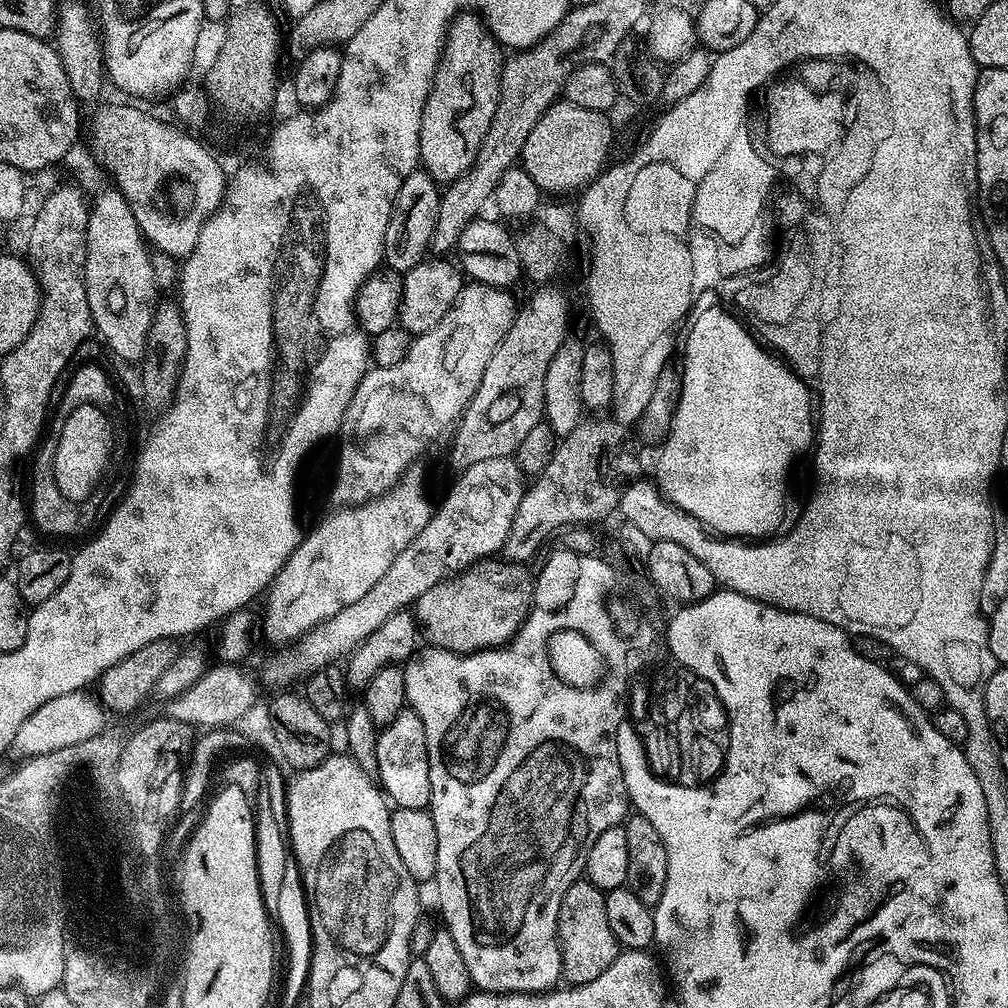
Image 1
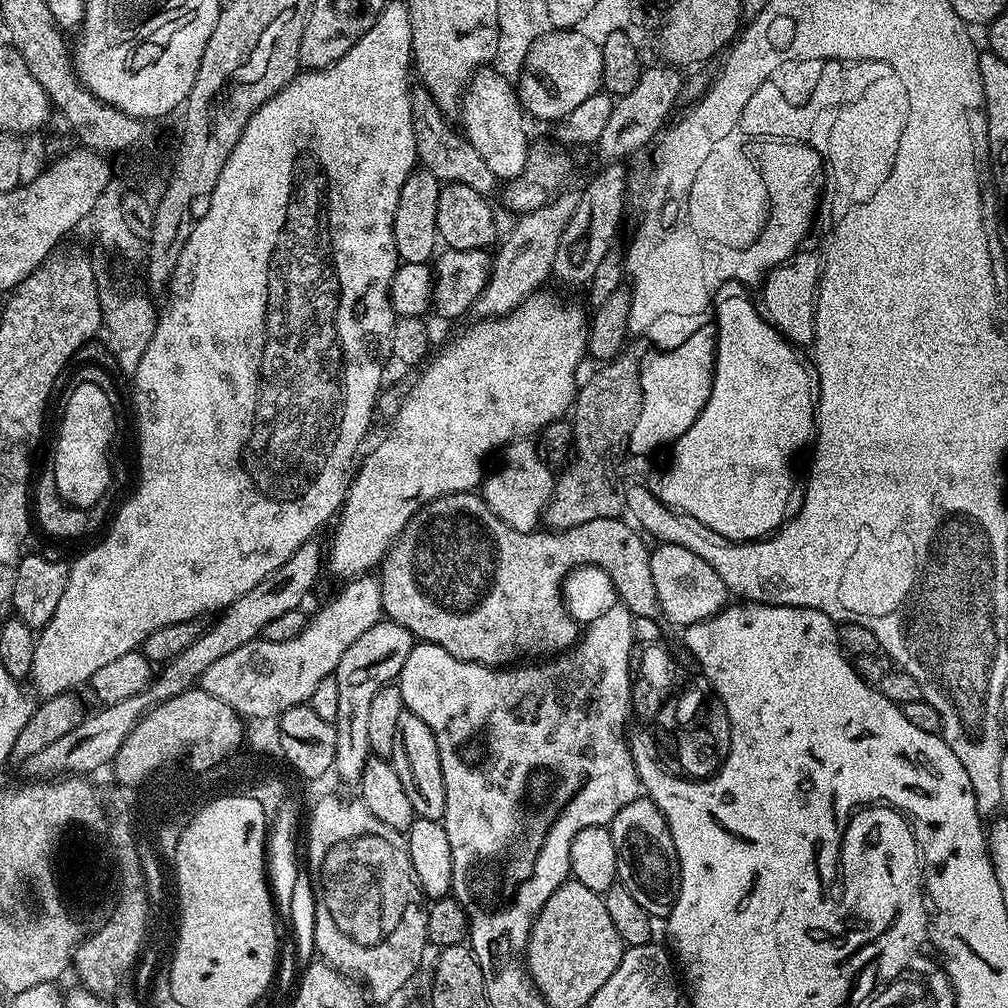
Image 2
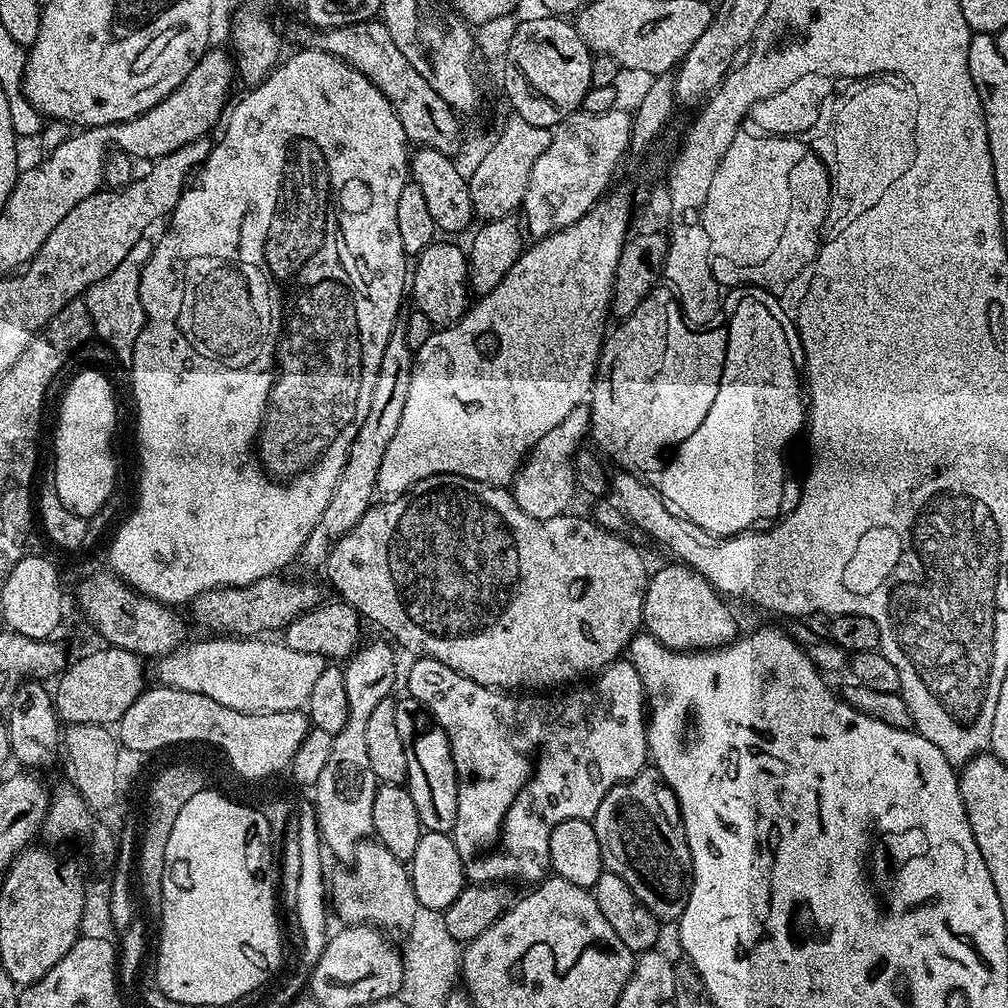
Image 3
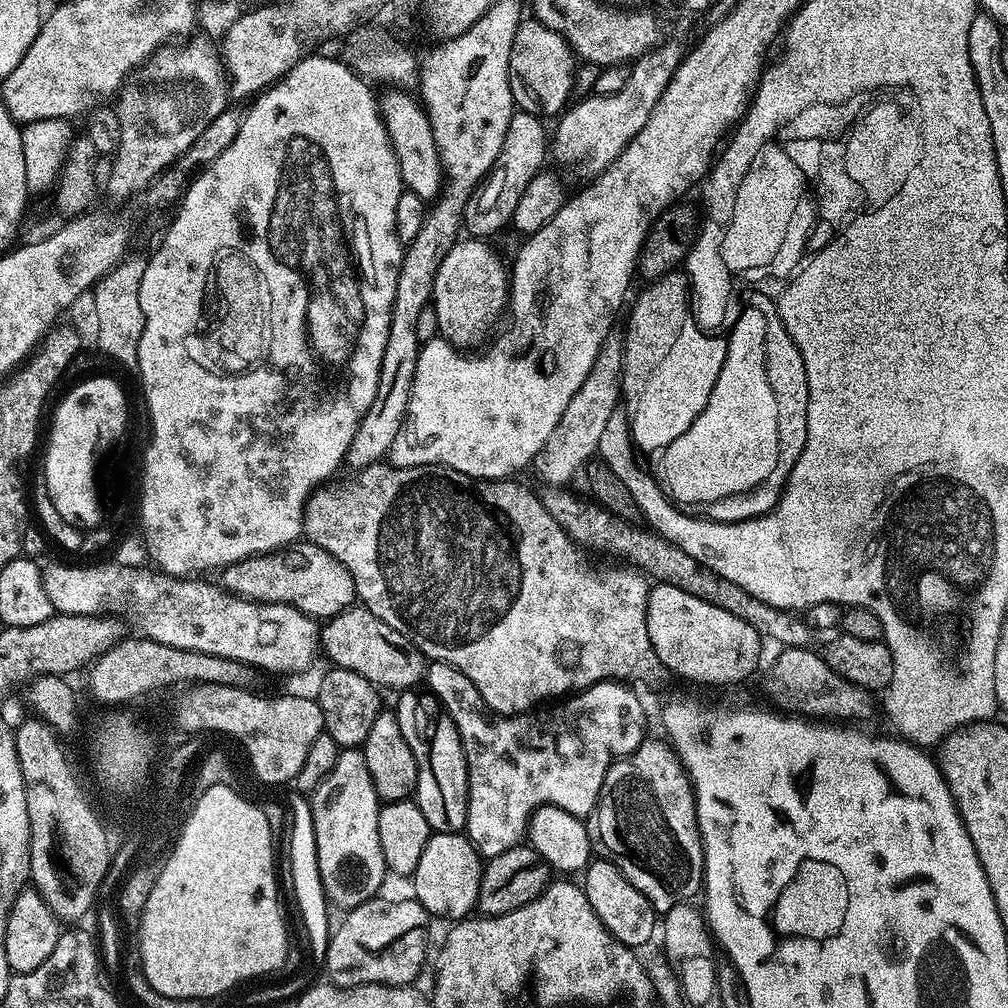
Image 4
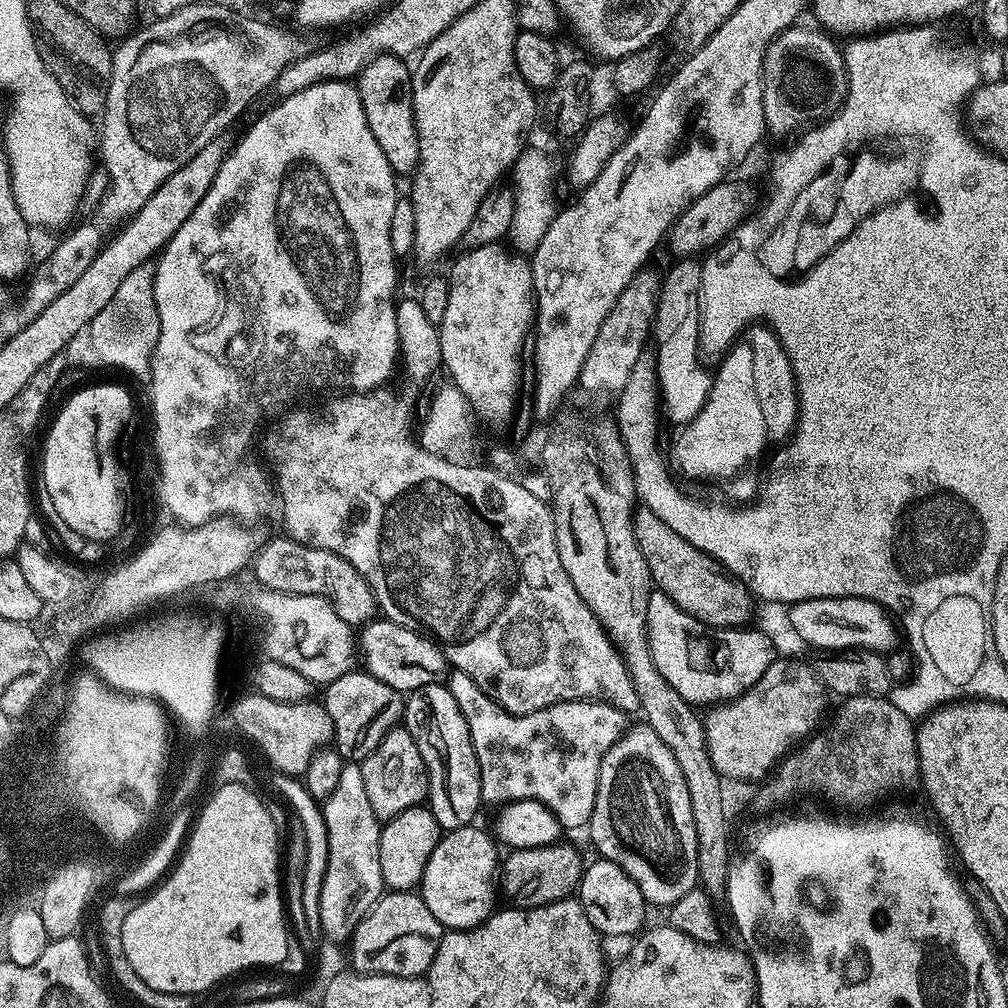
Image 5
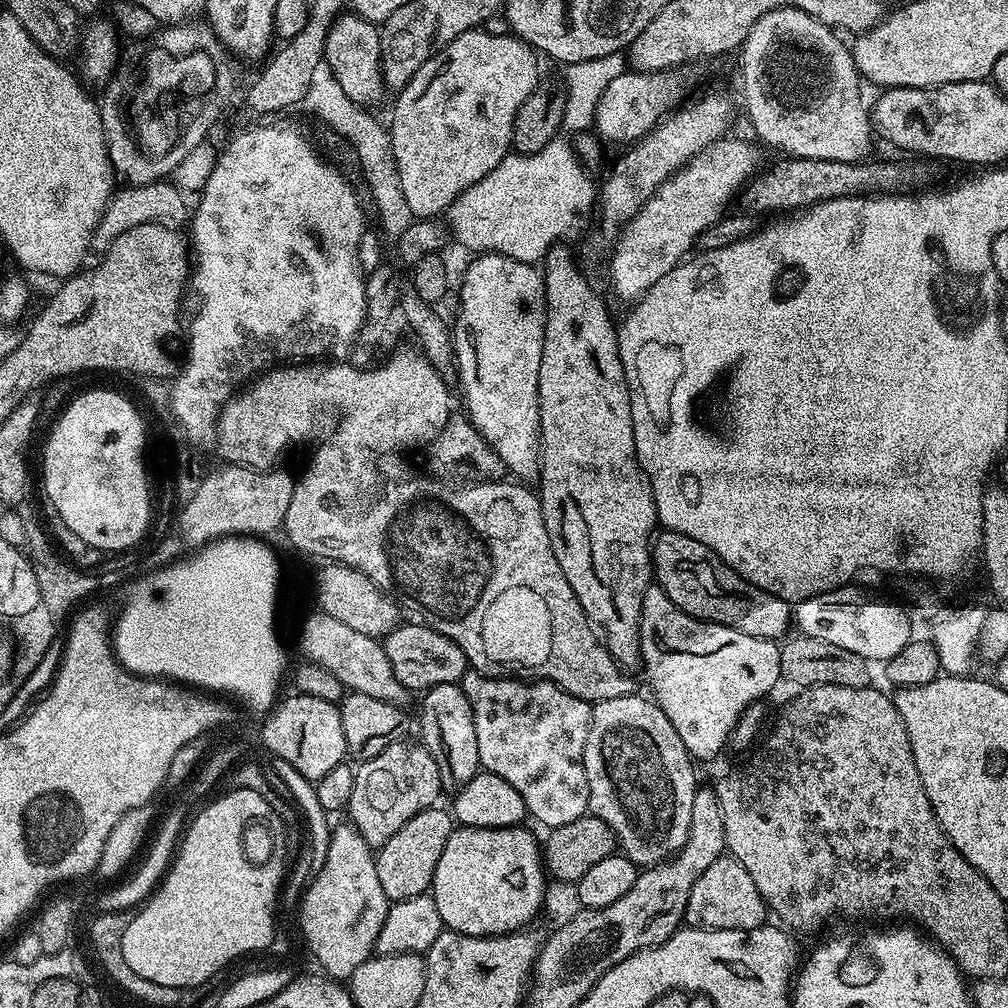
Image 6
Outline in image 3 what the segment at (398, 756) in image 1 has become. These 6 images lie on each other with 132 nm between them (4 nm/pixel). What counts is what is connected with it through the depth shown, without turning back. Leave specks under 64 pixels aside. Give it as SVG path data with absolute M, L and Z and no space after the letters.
M403 699L396 700L398 734L402 734L402 746L406 746L406 787L410 798L414 798L414 807L418 809L420 827L429 832L451 833L458 818L460 783L456 780L456 767L448 735L419 700Z

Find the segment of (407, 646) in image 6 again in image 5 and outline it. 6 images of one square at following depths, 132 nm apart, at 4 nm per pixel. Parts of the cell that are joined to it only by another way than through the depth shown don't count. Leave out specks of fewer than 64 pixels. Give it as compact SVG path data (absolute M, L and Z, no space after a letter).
M373 618L363 625L358 636L363 667L374 678L386 682L394 690L407 694L427 684L439 684L449 675L450 665L444 649L435 640L406 626L398 626L387 618Z

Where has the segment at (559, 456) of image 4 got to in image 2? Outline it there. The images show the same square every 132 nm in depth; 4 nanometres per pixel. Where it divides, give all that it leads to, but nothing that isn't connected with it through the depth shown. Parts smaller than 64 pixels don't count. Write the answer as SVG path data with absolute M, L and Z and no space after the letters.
M517 438L505 444L499 453L496 469L489 471L482 481L482 495L490 510L514 530L535 532L541 523L548 499L552 496L554 472L541 449L528 438Z

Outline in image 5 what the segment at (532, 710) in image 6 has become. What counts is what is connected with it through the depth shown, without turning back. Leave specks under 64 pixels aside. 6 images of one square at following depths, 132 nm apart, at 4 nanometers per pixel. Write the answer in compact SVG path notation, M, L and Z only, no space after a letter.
M453 671L447 677L446 686L450 690L450 694L454 694L454 698L462 710L462 718L466 718L466 726L470 726L470 738L474 746L474 754L478 758L478 770L482 782L481 801L493 800L496 806L503 806L509 800L537 800L555 811L565 829L583 829L594 810L594 798L598 790L598 774L602 758L606 754L606 750L610 750L612 743L623 736L626 731L625 713L602 700L562 700L558 704L558 710L560 710L560 716L564 716L564 728L562 728L564 740L560 740L556 744L560 750L556 754L556 758L550 756L544 760L544 756L528 756L528 758L520 756L520 758L524 758L524 764L512 764L512 742L514 742L512 730L518 728L518 724L520 724L518 716L510 714L501 704L491 700L465 672Z

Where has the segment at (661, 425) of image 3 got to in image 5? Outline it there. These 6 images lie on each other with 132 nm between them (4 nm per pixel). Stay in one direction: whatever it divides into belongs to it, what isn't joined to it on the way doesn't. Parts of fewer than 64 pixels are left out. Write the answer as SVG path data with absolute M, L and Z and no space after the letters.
M679 257L676 264L663 275L660 290L657 293L656 317L653 320L652 340L656 342L656 382L662 392L667 416L677 424L685 424L697 416L698 410L705 404L705 398L711 388L711 373L706 372L698 362L698 336L702 331L700 322L699 290L703 263L697 257Z

